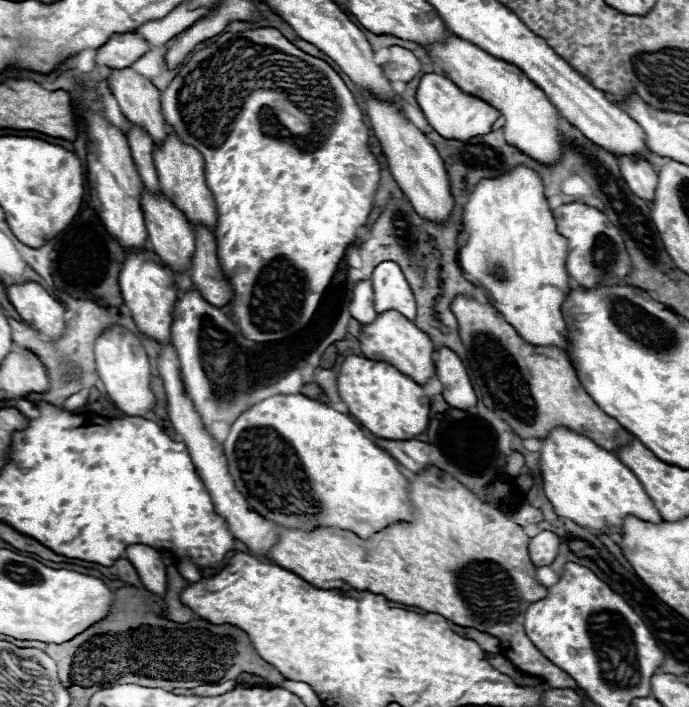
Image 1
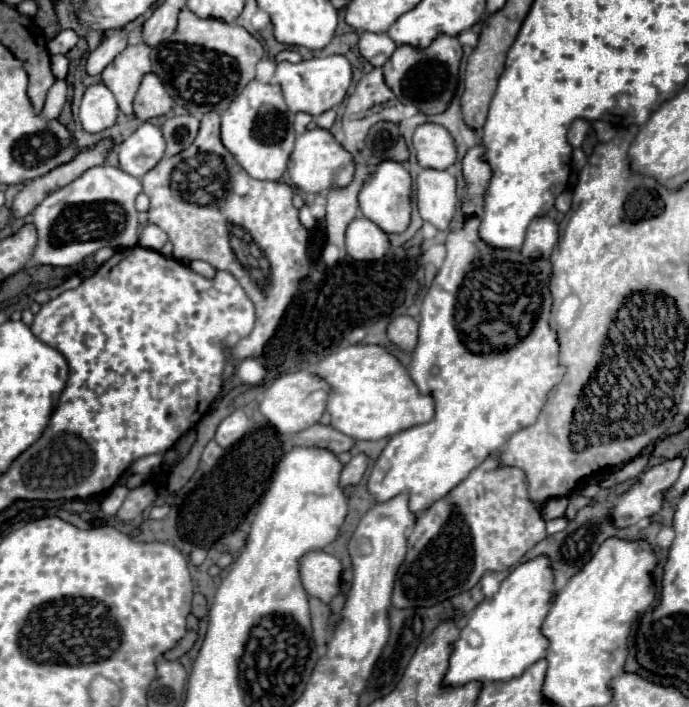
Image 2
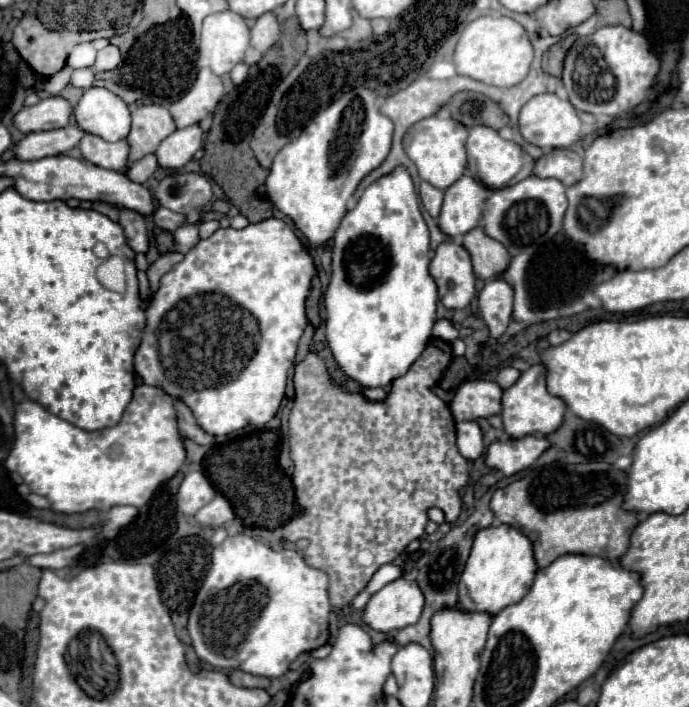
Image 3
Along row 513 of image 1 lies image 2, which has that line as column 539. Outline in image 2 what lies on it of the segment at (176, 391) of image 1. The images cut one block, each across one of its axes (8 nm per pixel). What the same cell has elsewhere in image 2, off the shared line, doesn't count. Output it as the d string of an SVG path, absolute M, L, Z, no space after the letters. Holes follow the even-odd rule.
M538 216L530 222L522 252L530 252L530 256L550 256L556 242L558 224L550 216Z

